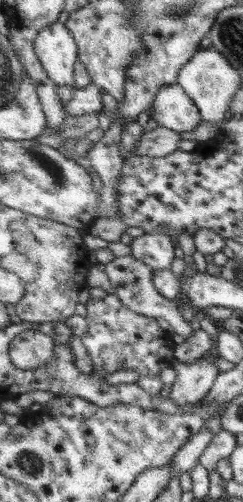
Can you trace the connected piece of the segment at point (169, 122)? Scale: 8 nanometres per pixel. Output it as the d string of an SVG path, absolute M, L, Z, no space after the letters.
M179 83L162 88L151 108L151 116L160 126L177 132L193 132L202 121L197 103Z

